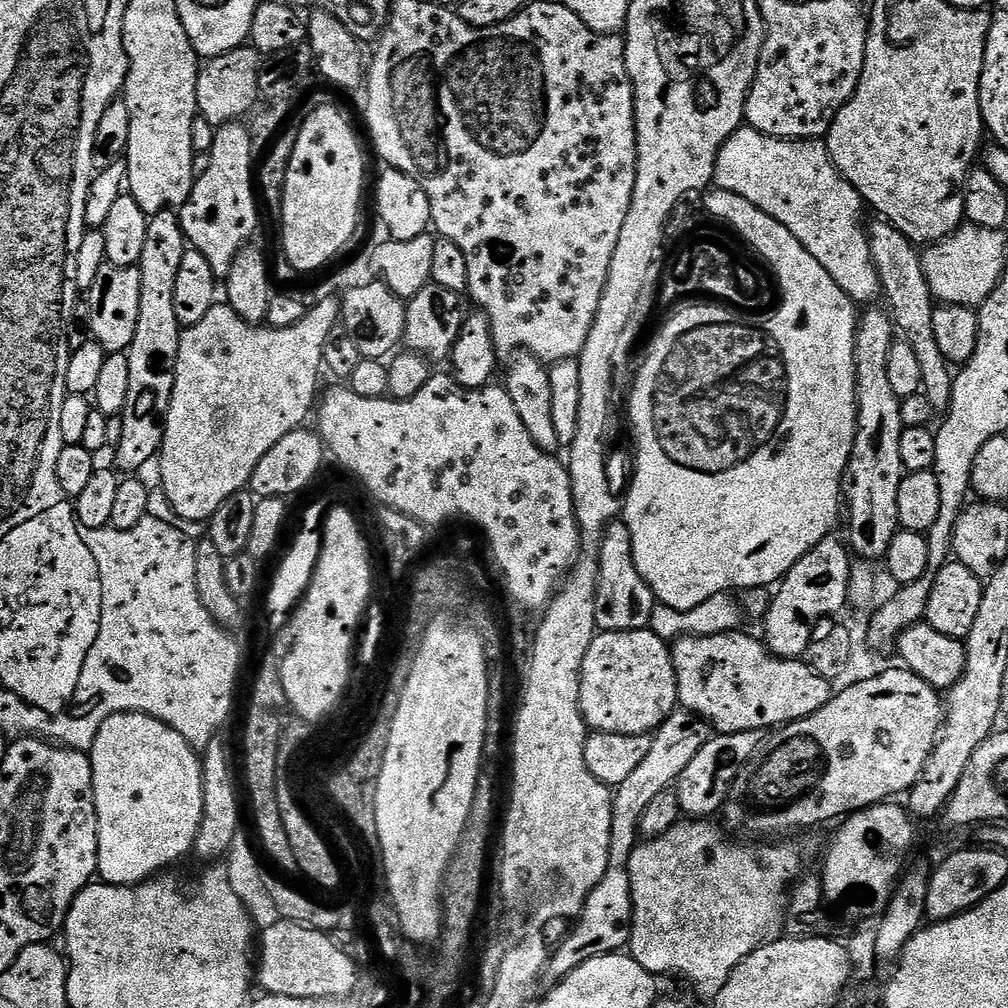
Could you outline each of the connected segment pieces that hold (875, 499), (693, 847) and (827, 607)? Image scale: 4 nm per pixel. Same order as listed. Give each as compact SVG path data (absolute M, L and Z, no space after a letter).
M872 306L868 312L859 317L856 322L856 337L854 338L854 366L856 367L856 437L852 453L848 459L848 469L844 471L842 485L842 500L846 505L846 520L848 516L847 543L851 551L856 552L861 561L883 561L890 550L890 542L894 534L901 531L898 518L898 486L904 481L906 471L902 457L899 454L899 443L905 426L902 422L900 409L901 397L894 394L890 386L890 378L886 371L886 361L890 358L890 346L894 339L894 325L891 315L883 307Z
M688 818L679 824L675 824L670 830L666 830L666 834L662 834L661 836L653 836L651 838L645 839L643 842L637 843L636 849L632 851L630 854L630 862L628 863L628 869L630 870L630 886L632 887L632 938L630 941L630 955L633 956L634 959L637 960L639 964L642 965L647 972L651 972L653 977L661 978L660 976L664 976L669 972L672 976L677 976L680 980L685 980L686 983L692 984L692 988L697 992L698 995L701 996L705 1002L711 1002L715 1000L717 994L722 990L722 986L726 986L726 982L730 978L730 974L741 964L746 957L750 953L753 952L755 948L760 947L761 944L765 943L769 939L770 933L768 931L771 930L772 927L775 926L776 923L779 922L780 919L783 918L784 912L786 916L786 909L790 904L790 885L801 875L800 872L800 856L796 853L796 848L792 844L780 844L784 842L764 842L761 848L751 848L751 843L741 842L736 838L729 838L726 835L725 829L721 827L719 823L712 824L716 822L709 822L704 818Z
M835 535L828 536L822 542L818 542L818 546L811 548L802 558L798 558L796 565L784 575L783 580L779 581L778 587L775 589L777 592L774 592L774 595L769 599L768 613L762 617L762 624L764 624L762 639L773 656L781 656L784 660L795 660L803 657L820 620L835 617L836 612L846 608L848 583L850 582L850 570L853 561L848 560L848 556L850 557L849 545L844 542L839 544L836 539Z

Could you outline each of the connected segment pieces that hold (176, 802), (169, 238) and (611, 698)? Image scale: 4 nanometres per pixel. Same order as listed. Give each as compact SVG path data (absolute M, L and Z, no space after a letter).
M119 712L97 730L96 737L90 749L90 759L92 762L92 789L94 790L94 802L96 803L96 817L98 818L98 862L96 871L99 879L106 884L142 884L145 880L150 880L154 876L161 875L171 864L176 864L184 855L191 853L196 847L196 835L202 822L202 806L204 805L204 770L201 757L197 749L191 748L170 726L166 726L158 718L150 718L141 712Z
M175 211L151 213L146 226L146 242L142 245L139 270L142 274L142 302L138 302L138 330L134 330L134 342L127 350L130 362L130 386L126 393L126 406L122 413L122 430L116 444L115 467L124 474L136 474L139 468L157 459L160 444L164 441L164 418L168 415L170 398L174 394L174 378L178 371L178 346L181 326L174 314L174 286L178 279L178 269L182 266L182 254L186 250L184 232L180 228L180 218Z
M643 627L604 630L592 639L580 671L580 712L592 732L646 736L677 708L672 650L661 636Z

